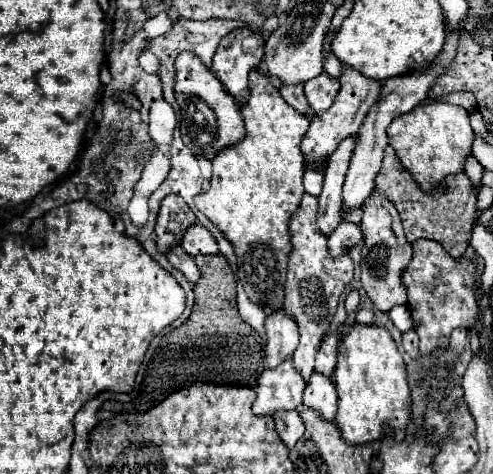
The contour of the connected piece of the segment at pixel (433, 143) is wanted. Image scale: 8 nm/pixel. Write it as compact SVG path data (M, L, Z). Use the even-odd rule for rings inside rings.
M446 101L416 105L414 111L398 115L398 119L390 123L386 133L404 169L408 169L414 175L422 189L434 189L438 181L442 181L442 177L464 171L464 159L468 157L474 141L468 111Z

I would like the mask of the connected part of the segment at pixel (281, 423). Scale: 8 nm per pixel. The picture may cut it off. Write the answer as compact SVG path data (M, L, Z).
M294 409L274 413L274 421L276 421L276 429L278 429L280 439L288 447L294 447L294 443L304 435L304 421L302 421L300 413Z

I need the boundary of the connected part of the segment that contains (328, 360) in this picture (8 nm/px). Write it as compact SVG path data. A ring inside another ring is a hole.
M342 325L336 331L330 331L322 339L322 345L318 347L318 353L316 353L316 371L322 373L322 375L326 375L326 377L332 377L332 373L334 373L336 353L338 353L338 341L340 341L340 333L342 331L344 331Z

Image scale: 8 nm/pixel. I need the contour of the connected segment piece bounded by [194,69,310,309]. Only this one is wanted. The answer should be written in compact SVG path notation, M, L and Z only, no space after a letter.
M258 69L250 71L250 97L240 105L240 115L246 125L246 135L242 141L222 149L214 159L214 173L208 181L208 191L198 193L194 197L196 207L216 223L222 233L232 241L236 257L238 257L238 279L244 283L244 289L252 301L262 307L280 309L284 301L284 281L286 281L286 263L290 253L288 239L288 219L298 209L304 187L304 155L300 151L300 141L310 125L310 117L302 117L294 107L282 101L282 95L274 87L272 79L262 75Z

